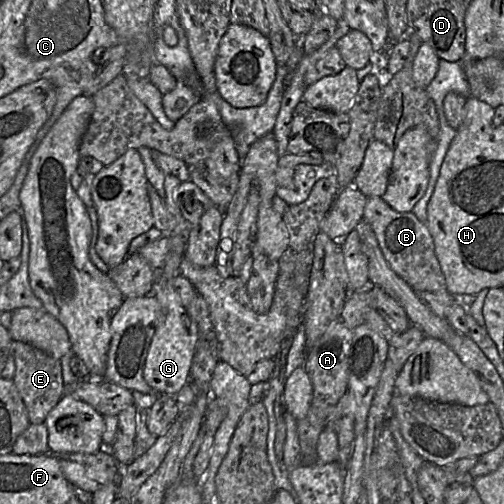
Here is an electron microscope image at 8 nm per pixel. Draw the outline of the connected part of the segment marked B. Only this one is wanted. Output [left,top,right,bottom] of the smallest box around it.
[363,196,446,291]

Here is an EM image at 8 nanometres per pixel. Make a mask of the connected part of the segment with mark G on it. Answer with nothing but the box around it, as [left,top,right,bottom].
[143,280,199,395]

